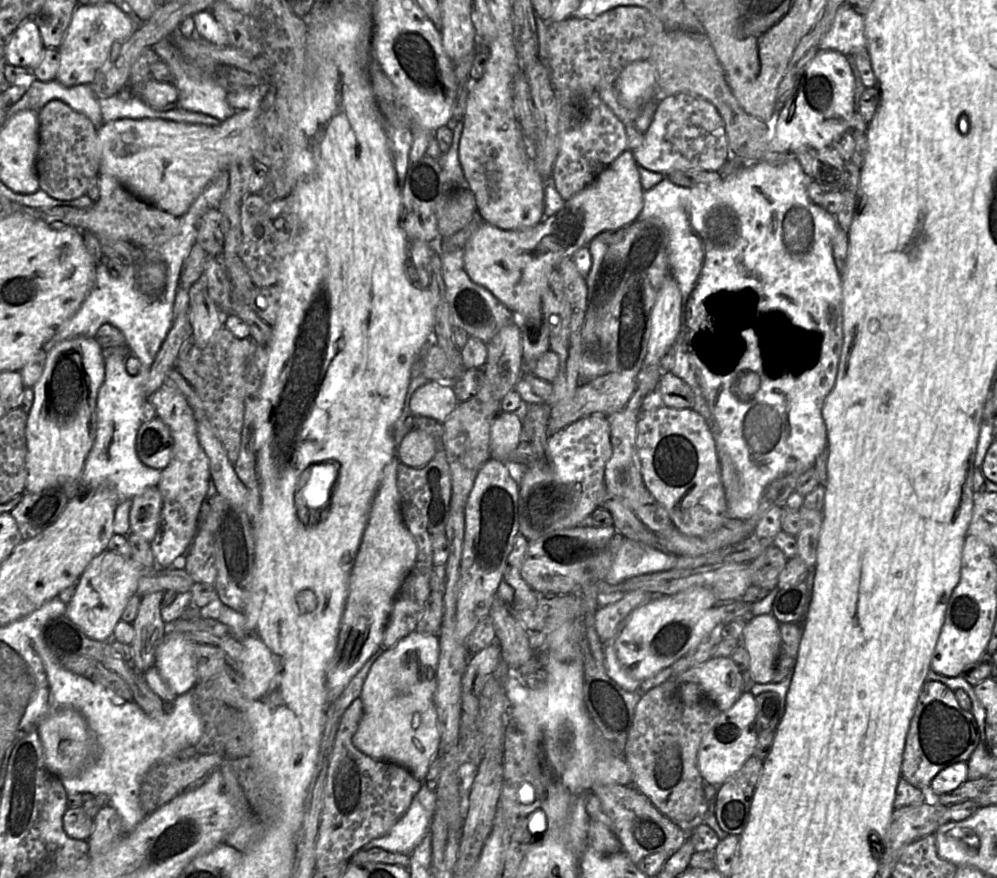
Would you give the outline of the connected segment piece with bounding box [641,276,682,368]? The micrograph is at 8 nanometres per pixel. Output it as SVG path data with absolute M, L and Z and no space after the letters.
M668 277L661 286L650 318L650 333L642 367L661 367L661 360L674 345L680 331L682 297L676 280Z

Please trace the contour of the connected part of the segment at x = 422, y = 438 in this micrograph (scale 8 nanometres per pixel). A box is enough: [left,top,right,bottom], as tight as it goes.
[395,430,437,467]

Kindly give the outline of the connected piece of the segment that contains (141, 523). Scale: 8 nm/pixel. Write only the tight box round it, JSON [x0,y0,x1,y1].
[129,486,162,543]

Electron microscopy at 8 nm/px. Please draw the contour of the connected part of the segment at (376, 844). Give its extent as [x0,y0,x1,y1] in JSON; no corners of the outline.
[361,784,436,855]

